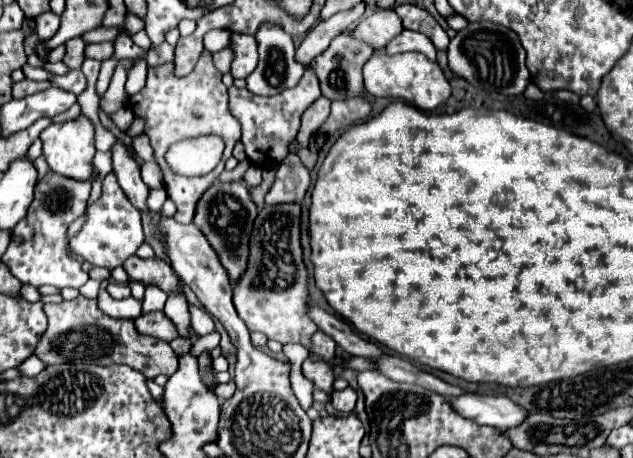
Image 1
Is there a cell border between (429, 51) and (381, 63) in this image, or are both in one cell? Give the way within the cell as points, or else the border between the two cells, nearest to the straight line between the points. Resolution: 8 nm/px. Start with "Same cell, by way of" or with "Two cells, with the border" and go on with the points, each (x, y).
Two cells, with the border (384, 49), (385, 53), (389, 55), (421, 52), (431, 61), (437, 61)

